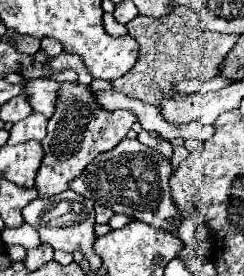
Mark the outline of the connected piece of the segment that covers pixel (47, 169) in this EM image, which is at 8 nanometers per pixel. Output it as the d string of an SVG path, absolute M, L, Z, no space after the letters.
M61 84L59 102L53 118L47 126L47 138L41 140L41 146L45 150L41 168L35 178L35 186L39 190L39 196L55 196L57 192L65 192L69 188L69 182L83 174L87 164L101 152L109 152L115 148L131 130L131 126L137 122L137 116L129 110L115 110L107 112L97 106L93 100L93 94L89 86L83 84Z

